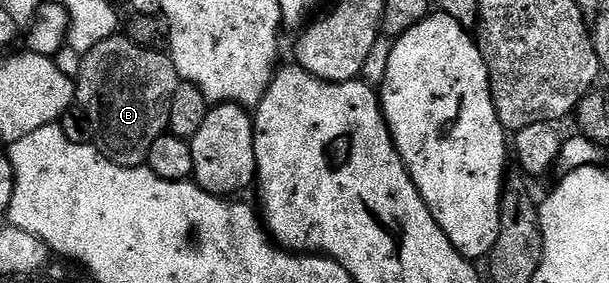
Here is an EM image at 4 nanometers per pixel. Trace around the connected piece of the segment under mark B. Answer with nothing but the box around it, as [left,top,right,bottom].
[75,34,179,168]

